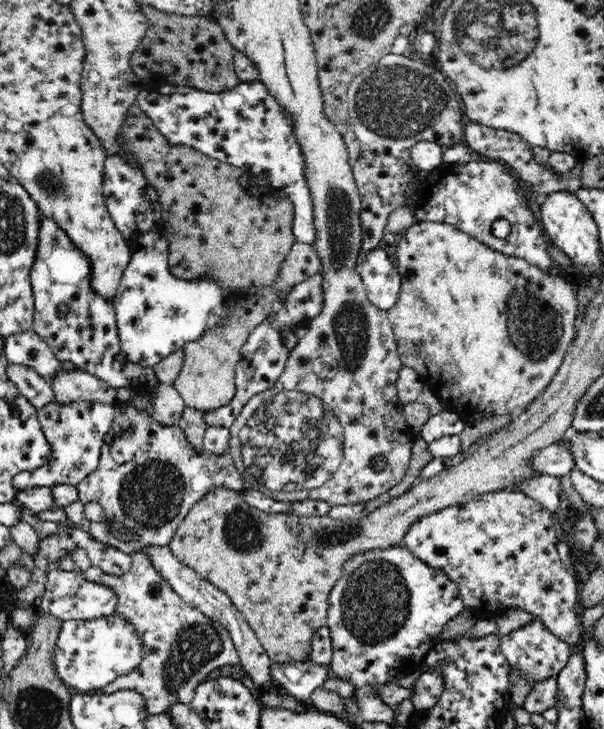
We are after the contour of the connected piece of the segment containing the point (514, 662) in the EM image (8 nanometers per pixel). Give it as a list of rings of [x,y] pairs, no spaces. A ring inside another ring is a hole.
[[[540,619],[532,620],[530,624],[522,626],[520,630],[514,630],[511,634],[504,635],[499,647],[509,662],[509,668],[518,669],[518,673],[524,679],[530,679],[530,681],[534,681],[534,684],[545,678],[556,677],[571,656],[570,644],[556,638]]]

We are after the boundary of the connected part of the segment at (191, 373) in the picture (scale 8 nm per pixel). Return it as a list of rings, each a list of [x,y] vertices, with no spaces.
[[[133,104],[127,112],[126,118],[122,123],[119,130],[119,136],[121,136],[121,142],[123,142],[123,148],[130,150],[135,159],[140,162],[141,168],[143,169],[144,176],[147,181],[156,189],[158,198],[160,199],[160,206],[162,207],[160,229],[164,233],[164,238],[167,240],[169,246],[169,262],[168,269],[173,275],[184,280],[198,280],[198,278],[209,278],[222,290],[237,291],[239,294],[234,296],[233,299],[233,310],[234,312],[225,316],[225,319],[215,329],[207,330],[199,339],[192,342],[187,342],[182,348],[175,350],[172,354],[169,354],[166,359],[163,359],[153,367],[156,377],[159,382],[164,382],[166,385],[173,385],[176,391],[181,395],[183,402],[191,408],[198,409],[201,411],[210,411],[218,409],[230,404],[236,395],[236,381],[235,381],[235,369],[236,365],[242,359],[240,348],[246,342],[248,336],[255,326],[258,326],[263,320],[268,318],[268,315],[274,310],[278,304],[282,304],[283,300],[287,297],[291,288],[306,280],[308,277],[318,274],[321,270],[321,262],[317,252],[313,250],[313,245],[309,245],[296,240],[294,233],[292,232],[292,221],[293,221],[293,204],[288,200],[288,196],[282,192],[282,190],[270,190],[263,192],[255,184],[252,176],[241,168],[236,168],[225,162],[220,162],[216,159],[206,157],[202,153],[198,153],[198,150],[191,146],[180,144],[180,146],[172,144],[167,138],[162,136],[162,133],[156,128],[156,125],[152,122],[151,118],[136,104]]]

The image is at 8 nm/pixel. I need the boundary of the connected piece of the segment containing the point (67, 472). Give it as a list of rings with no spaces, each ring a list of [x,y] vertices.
[[[50,402],[42,410],[38,410],[38,421],[41,430],[52,447],[52,458],[38,470],[19,472],[13,478],[15,493],[23,492],[28,488],[38,486],[56,486],[67,484],[76,486],[88,474],[94,472],[99,463],[101,446],[112,426],[113,406],[100,402],[72,402],[72,404],[59,404]]]

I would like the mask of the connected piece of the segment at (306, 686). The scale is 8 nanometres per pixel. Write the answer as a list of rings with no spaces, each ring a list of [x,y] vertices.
[[[308,662],[272,663],[271,677],[284,692],[299,701],[312,697],[316,688],[328,679],[330,666]]]

